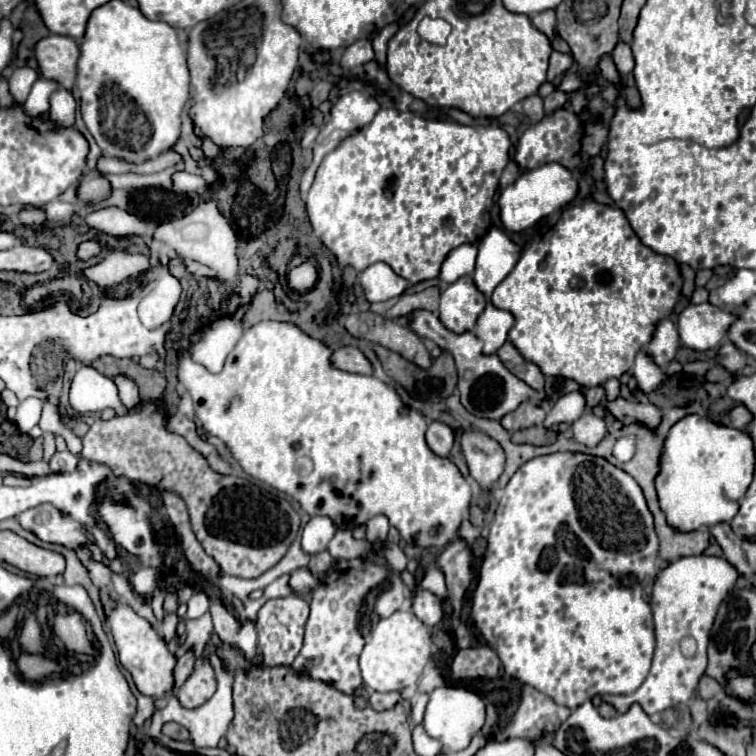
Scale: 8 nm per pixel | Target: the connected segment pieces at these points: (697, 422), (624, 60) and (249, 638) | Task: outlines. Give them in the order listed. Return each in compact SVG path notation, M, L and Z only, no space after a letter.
M697 414L685 416L671 428L663 442L661 472L655 480L667 522L681 532L731 522L753 480L754 468L753 440L743 430L719 426Z
M619 42L613 50L613 62L615 62L621 76L627 76L629 72L633 72L635 62L633 62L633 56L631 56L631 46L625 44L625 42Z
M213 600L209 606L209 612L213 618L215 632L223 642L237 646L247 658L255 656L257 632L253 628L253 624L239 622L237 616L233 616L233 612L229 608L225 608L221 600Z

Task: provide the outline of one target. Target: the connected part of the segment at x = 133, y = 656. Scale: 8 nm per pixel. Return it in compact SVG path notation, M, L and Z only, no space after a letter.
M117 604L117 608L109 614L109 628L111 628L113 640L117 646L119 662L123 668L127 668L131 672L137 690L151 698L171 696L175 690L173 670L177 664L177 658L169 652L169 648L167 648L165 640L159 636L159 632L127 604Z

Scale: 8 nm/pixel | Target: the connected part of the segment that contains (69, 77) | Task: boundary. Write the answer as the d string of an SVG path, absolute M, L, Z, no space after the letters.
M51 34L37 42L35 58L39 72L45 78L57 80L61 88L73 90L75 86L75 64L79 60L79 44L73 38Z

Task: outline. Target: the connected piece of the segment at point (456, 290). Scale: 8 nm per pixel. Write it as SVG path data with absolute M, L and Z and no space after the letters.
M465 274L443 288L439 300L439 320L455 334L471 332L479 314L485 310L485 304L485 296L477 290L473 276Z

